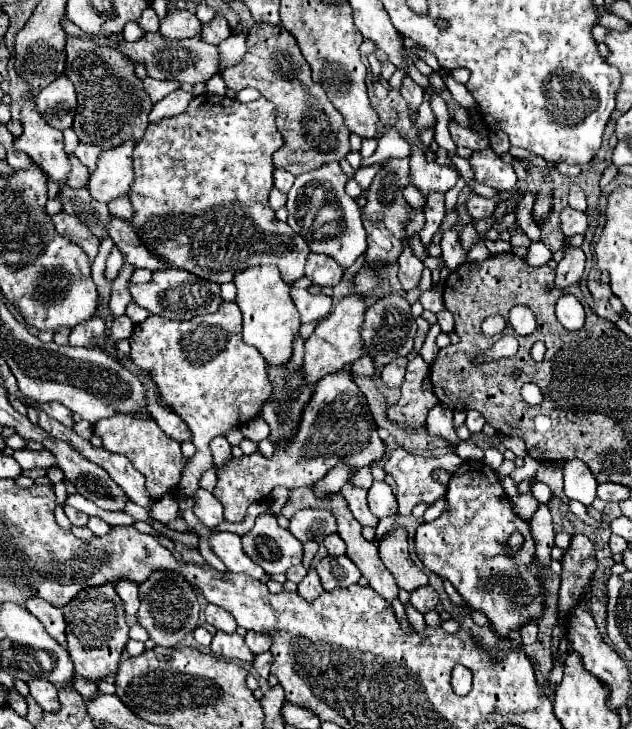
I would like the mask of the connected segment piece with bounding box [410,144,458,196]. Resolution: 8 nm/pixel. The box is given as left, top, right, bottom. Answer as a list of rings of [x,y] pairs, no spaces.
[[[412,144],[412,156],[410,156],[410,178],[412,186],[416,186],[424,196],[430,196],[434,192],[446,194],[454,184],[458,182],[458,172],[448,166],[440,166],[436,162],[428,162],[424,158],[422,148],[416,148]]]

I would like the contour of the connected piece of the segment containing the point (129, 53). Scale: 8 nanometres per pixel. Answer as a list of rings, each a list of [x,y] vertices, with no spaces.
[[[146,32],[140,40],[128,42],[124,40],[124,34],[110,34],[108,36],[112,48],[120,50],[126,58],[134,62],[134,66],[144,64],[148,70],[148,76],[156,80],[174,80],[180,84],[206,84],[216,72],[218,72],[218,46],[206,44],[200,36],[188,38],[188,40],[168,40],[160,32],[152,34]]]

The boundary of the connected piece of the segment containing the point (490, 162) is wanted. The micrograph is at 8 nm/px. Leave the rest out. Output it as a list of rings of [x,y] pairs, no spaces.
[[[492,148],[474,152],[470,158],[470,166],[480,184],[492,186],[498,192],[510,192],[516,188],[518,178],[512,164],[506,164]]]

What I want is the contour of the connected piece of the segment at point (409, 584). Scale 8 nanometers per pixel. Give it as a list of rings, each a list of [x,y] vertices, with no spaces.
[[[402,528],[394,530],[386,540],[382,540],[378,550],[380,550],[380,558],[384,566],[396,578],[398,588],[412,592],[428,584],[428,576],[410,560],[406,530]]]

